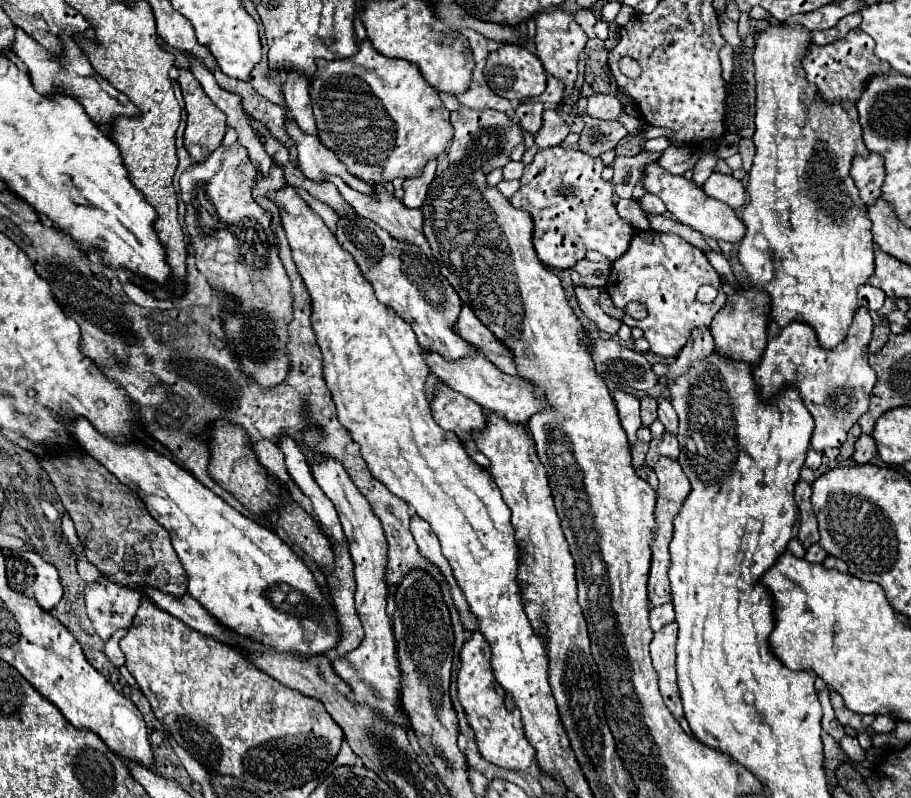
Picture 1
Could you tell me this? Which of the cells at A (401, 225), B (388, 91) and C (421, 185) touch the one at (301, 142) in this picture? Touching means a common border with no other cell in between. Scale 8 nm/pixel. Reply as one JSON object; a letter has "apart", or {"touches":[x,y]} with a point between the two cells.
{"A":{"touches":[353,188]},"B":{"touches":[342,162]},"C":"apart"}

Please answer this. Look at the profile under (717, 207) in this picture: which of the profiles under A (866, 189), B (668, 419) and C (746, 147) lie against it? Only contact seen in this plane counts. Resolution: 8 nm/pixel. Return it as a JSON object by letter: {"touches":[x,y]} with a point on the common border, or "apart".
{"A":"apart","B":"apart","C":"apart"}

